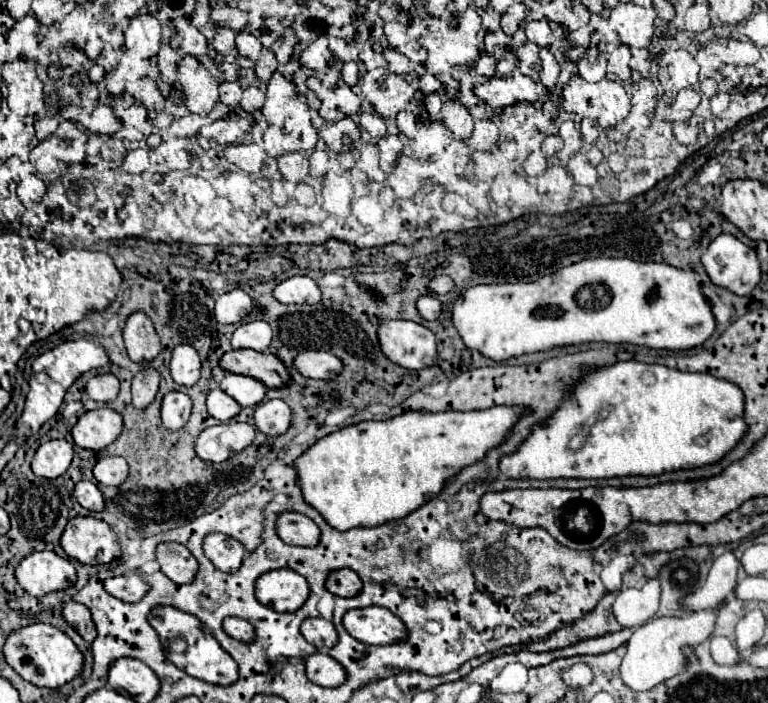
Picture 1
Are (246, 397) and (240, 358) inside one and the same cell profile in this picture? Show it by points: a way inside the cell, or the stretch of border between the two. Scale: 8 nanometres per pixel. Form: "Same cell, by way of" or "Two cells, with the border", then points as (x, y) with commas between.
Two cells, with the border (227, 373), (253, 377), (253, 379), (261, 381), (268, 388)

